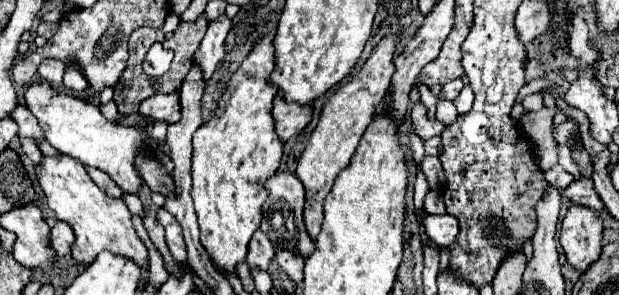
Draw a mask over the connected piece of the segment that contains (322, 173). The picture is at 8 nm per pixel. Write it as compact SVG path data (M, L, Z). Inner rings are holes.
M395 32L395 34L387 34L371 52L371 56L367 58L365 66L359 70L357 76L353 76L347 84L343 84L325 104L319 124L315 126L315 130L311 132L309 144L305 146L299 162L297 162L297 176L303 182L305 190L307 190L307 198L305 198L305 224L311 232L311 238L317 238L317 234L321 232L321 222L323 222L323 200L329 194L335 178L339 176L339 172L343 168L349 166L363 132L367 130L367 126L373 122L375 110L377 106L383 102L389 84L391 84L391 76L395 72L395 50L397 44L401 40L403 32Z

